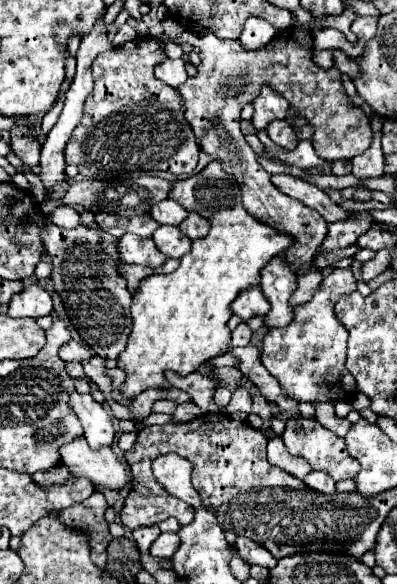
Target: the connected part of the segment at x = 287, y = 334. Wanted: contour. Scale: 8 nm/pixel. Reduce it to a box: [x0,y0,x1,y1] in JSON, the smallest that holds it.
[262,268,356,404]

